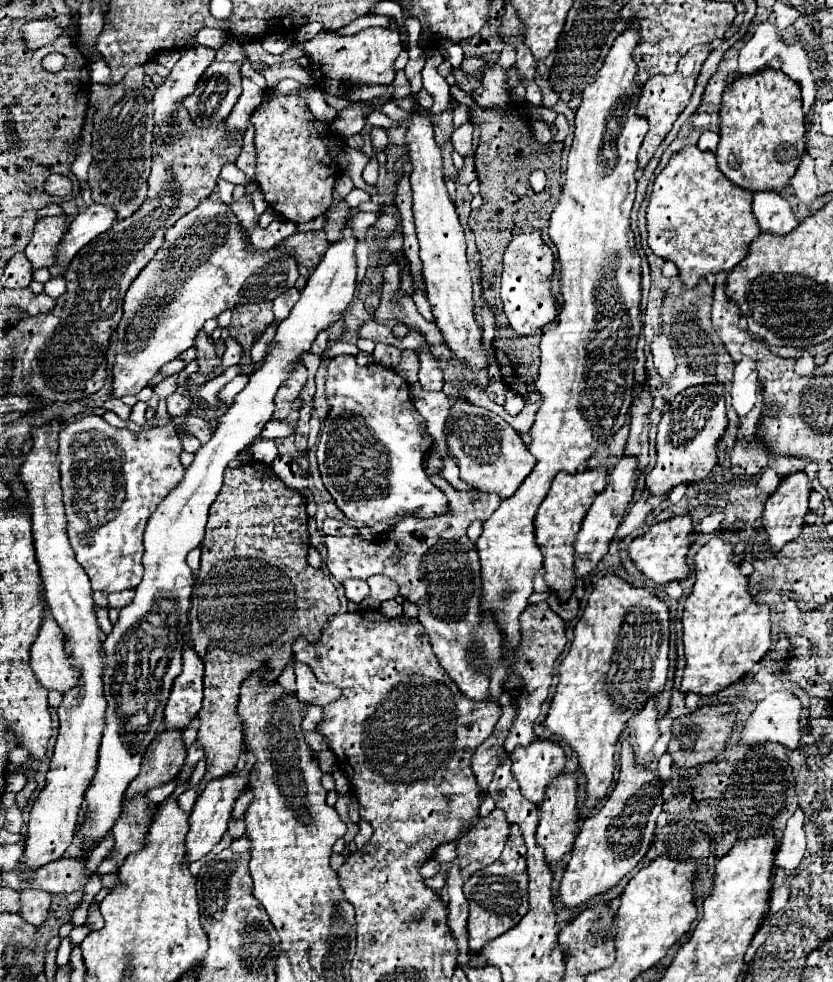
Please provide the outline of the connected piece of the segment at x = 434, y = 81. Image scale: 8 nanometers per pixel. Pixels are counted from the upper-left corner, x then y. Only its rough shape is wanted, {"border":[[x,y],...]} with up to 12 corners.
{"border":[[431,52],[423,68],[423,88],[433,96],[431,114],[449,106],[449,84],[439,74],[443,56]]}

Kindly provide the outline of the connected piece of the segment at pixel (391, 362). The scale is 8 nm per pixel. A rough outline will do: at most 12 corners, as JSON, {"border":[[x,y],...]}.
{"border":[[377,344],[373,362],[395,368],[401,360],[401,350]]}

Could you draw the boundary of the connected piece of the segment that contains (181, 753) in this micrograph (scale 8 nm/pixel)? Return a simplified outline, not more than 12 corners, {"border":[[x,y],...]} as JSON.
{"border":[[181,728],[159,732],[127,796],[163,786],[187,756]]}

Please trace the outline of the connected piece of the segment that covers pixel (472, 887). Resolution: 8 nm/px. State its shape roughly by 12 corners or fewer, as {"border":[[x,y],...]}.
{"border":[[525,840],[465,882],[471,958],[527,914]]}

